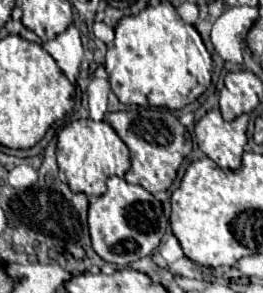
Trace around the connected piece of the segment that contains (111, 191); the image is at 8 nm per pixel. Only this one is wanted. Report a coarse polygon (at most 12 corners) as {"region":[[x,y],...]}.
{"region":[[119,176],[89,200],[93,250],[129,266],[167,228],[161,202]]}

